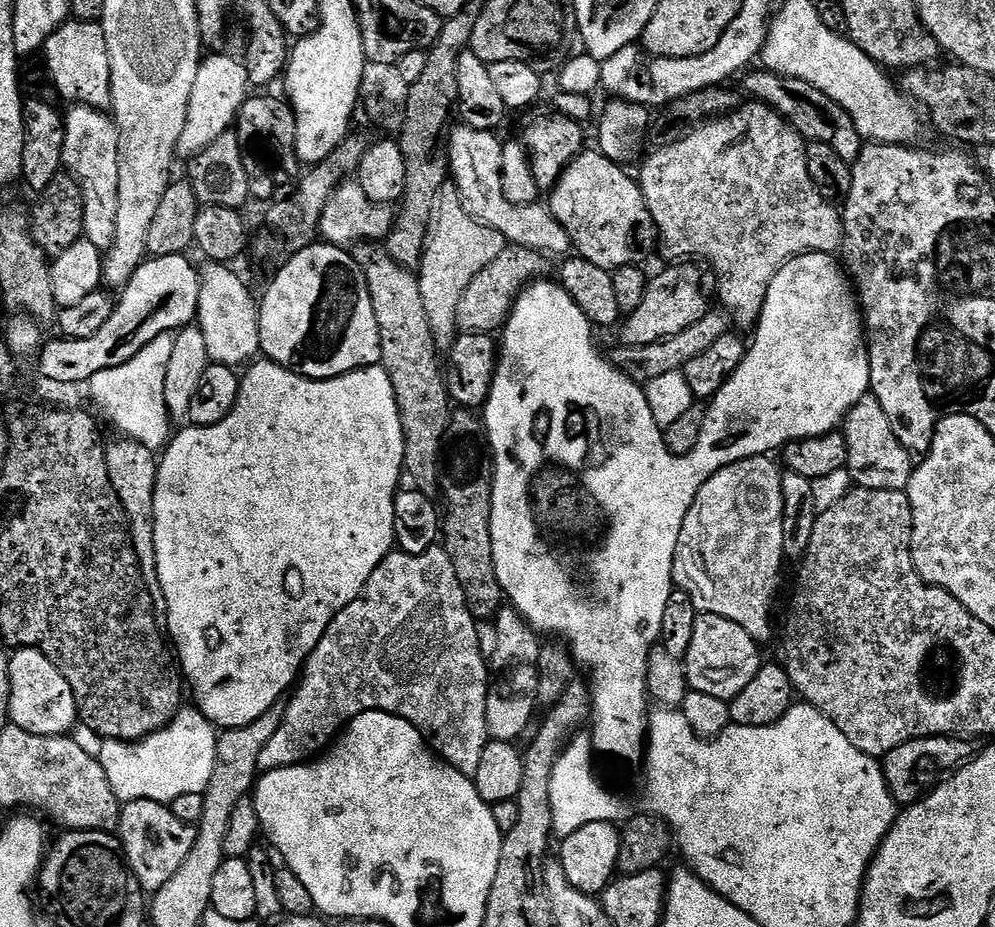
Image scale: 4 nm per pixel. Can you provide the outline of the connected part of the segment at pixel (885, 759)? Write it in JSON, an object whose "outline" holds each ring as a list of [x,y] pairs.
{"outline":[[[931,736],[911,740],[902,746],[894,746],[894,750],[882,757],[882,767],[888,789],[897,805],[907,806],[924,799],[945,778],[963,768],[974,755],[972,744],[971,739],[958,736]]]}

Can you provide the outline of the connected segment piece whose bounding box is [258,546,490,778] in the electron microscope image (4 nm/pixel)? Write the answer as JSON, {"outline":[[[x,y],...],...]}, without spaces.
{"outline":[[[437,546],[426,550],[426,554],[406,554],[399,550],[389,552],[387,558],[378,566],[378,570],[374,570],[374,574],[370,574],[359,598],[350,602],[350,606],[346,606],[332,619],[326,634],[320,639],[316,649],[308,655],[308,659],[305,660],[298,677],[298,683],[291,693],[291,696],[293,695],[292,701],[287,701],[282,726],[278,726],[274,738],[270,738],[270,742],[266,742],[266,746],[262,746],[262,754],[258,754],[259,771],[265,773],[311,761],[313,758],[319,757],[335,741],[341,729],[347,726],[358,714],[389,712],[398,718],[406,718],[406,722],[413,724],[424,735],[424,741],[427,742],[428,747],[444,763],[454,770],[458,770],[463,776],[475,777],[478,762],[482,758],[482,750],[490,739],[486,726],[486,698],[490,687],[490,679],[488,680],[490,668],[480,652],[477,625],[477,617],[473,616],[472,611],[468,609],[468,604],[464,600],[464,591],[458,582],[458,574],[454,574],[454,566],[443,547]]]}

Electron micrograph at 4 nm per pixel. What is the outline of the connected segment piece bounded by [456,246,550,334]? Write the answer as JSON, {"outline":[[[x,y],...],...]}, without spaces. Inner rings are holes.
{"outline":[[[505,246],[502,254],[466,286],[466,294],[462,294],[462,302],[458,302],[456,311],[456,327],[461,333],[483,332],[485,334],[495,333],[501,329],[508,313],[512,311],[512,306],[520,293],[529,284],[539,281],[548,272],[549,257],[543,252],[535,252],[532,248],[517,248],[515,246]]]}

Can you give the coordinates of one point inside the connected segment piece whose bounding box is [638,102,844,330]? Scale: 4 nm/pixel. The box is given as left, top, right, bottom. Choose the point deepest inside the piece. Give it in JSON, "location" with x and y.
{"location":[736,192]}

